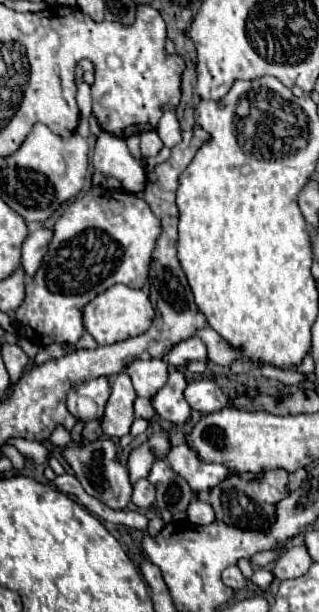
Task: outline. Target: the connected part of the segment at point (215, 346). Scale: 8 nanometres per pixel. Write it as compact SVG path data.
M204 326L204 328L196 330L196 336L204 342L206 352L208 352L208 360L214 364L228 366L240 358L240 352L236 352L234 348L228 348L228 342L224 338L220 338L220 334L216 330Z

